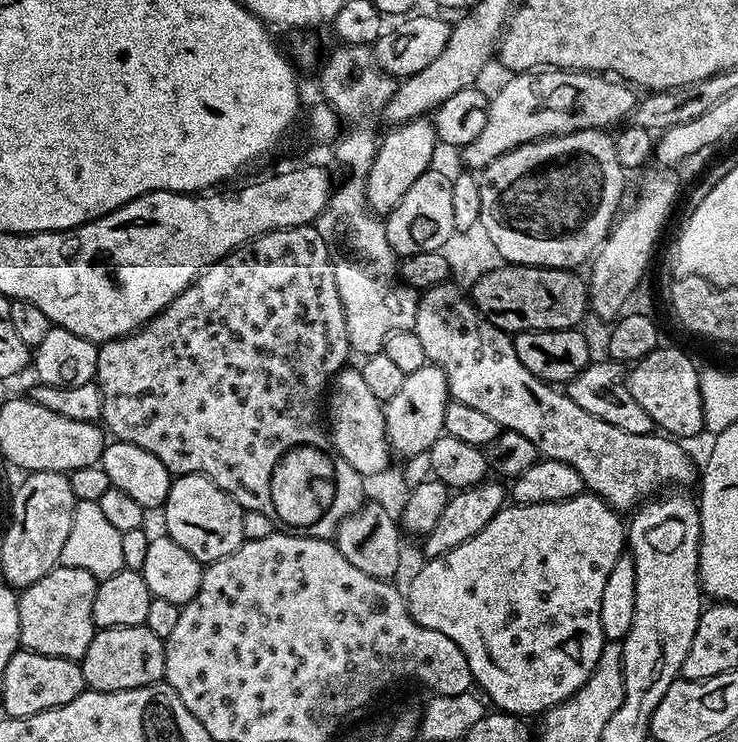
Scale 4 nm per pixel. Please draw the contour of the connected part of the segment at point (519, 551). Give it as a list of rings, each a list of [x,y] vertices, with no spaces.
[[[581,494],[572,496],[569,500],[547,500],[541,504],[518,504],[515,502],[509,503],[507,506],[500,509],[498,514],[494,514],[494,518],[490,522],[486,522],[486,526],[482,526],[482,530],[478,530],[478,534],[474,534],[474,538],[470,538],[470,542],[462,542],[462,546],[454,546],[454,550],[450,550],[446,554],[442,554],[433,560],[425,559],[424,565],[416,572],[416,577],[409,582],[406,587],[406,599],[408,602],[408,612],[412,615],[414,622],[418,622],[422,626],[426,626],[430,630],[438,630],[438,634],[446,634],[446,638],[450,638],[450,642],[454,642],[458,646],[458,650],[462,650],[462,654],[466,654],[466,662],[470,662],[470,670],[472,671],[472,678],[475,687],[486,697],[487,703],[493,709],[501,712],[510,712],[513,716],[521,718],[532,718],[532,715],[543,714],[548,709],[558,706],[566,698],[570,698],[578,691],[586,682],[586,678],[590,678],[590,674],[598,666],[598,658],[602,654],[604,645],[606,643],[604,635],[602,634],[602,589],[606,586],[606,578],[610,574],[610,570],[614,570],[614,562],[618,562],[618,558],[625,555],[626,552],[626,524],[622,519],[621,513],[612,509],[608,503],[602,498],[591,494]]]

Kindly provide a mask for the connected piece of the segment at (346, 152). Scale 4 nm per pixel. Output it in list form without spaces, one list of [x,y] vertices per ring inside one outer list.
[[[344,44],[336,46],[324,64],[324,73],[320,76],[320,88],[324,91],[323,99],[336,111],[345,125],[353,124],[356,128],[345,127],[334,141],[336,160],[348,171],[349,180],[335,185],[332,197],[326,202],[322,214],[314,226],[318,234],[328,244],[328,251],[332,253],[334,266],[334,283],[338,286],[338,298],[342,298],[342,306],[346,314],[346,334],[348,346],[353,353],[360,352],[361,357],[373,356],[376,352],[384,351],[386,338],[395,332],[411,332],[414,318],[418,314],[420,297],[417,289],[405,284],[398,275],[398,257],[392,251],[390,242],[386,238],[384,220],[369,208],[366,202],[366,186],[364,185],[370,166],[376,157],[378,136],[375,136],[368,127],[383,113],[396,92],[397,81],[387,76],[376,64],[375,55],[367,47],[359,44]]]

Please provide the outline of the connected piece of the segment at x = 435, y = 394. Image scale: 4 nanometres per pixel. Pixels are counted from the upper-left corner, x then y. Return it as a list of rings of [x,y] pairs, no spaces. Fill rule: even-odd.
[[[435,362],[426,363],[422,370],[414,370],[414,374],[405,376],[398,394],[383,405],[389,449],[403,458],[423,457],[443,433],[449,399],[449,373],[447,376]]]

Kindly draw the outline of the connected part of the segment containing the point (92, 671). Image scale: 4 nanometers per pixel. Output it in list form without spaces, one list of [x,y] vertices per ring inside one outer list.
[[[126,626],[125,628],[102,628],[90,642],[83,660],[79,661],[84,675],[85,685],[94,692],[117,692],[141,688],[147,684],[159,684],[164,680],[164,641],[143,626]]]

